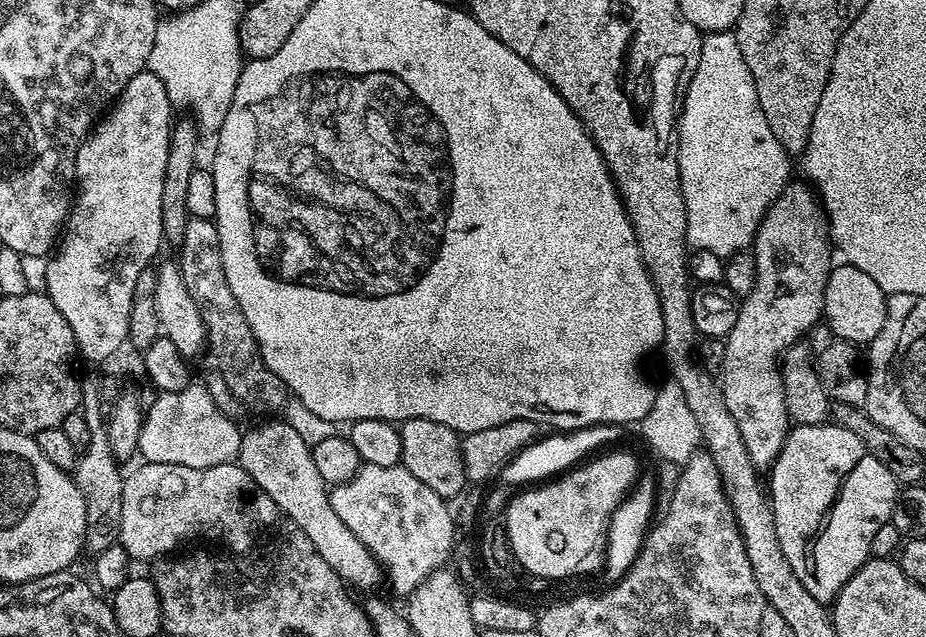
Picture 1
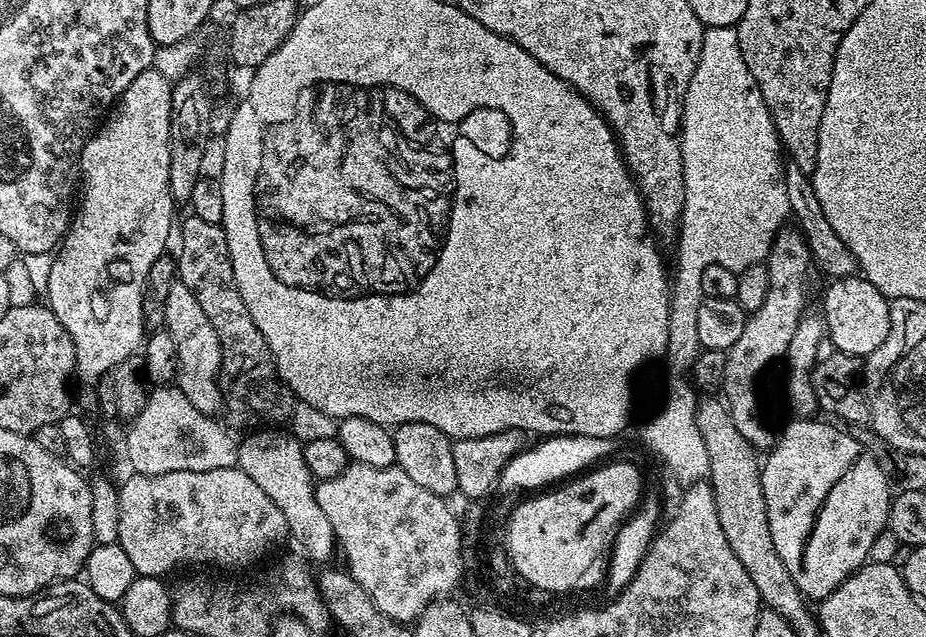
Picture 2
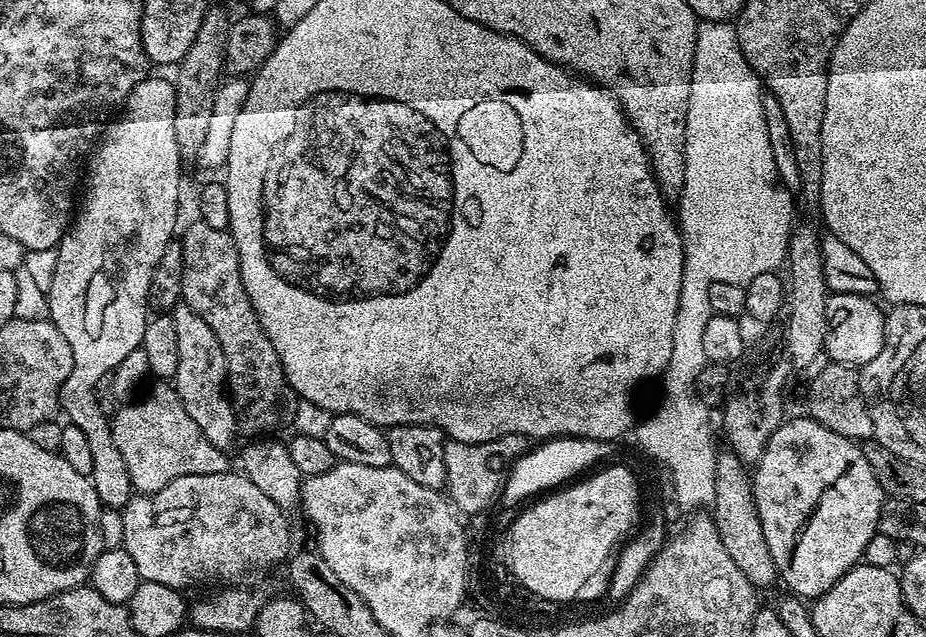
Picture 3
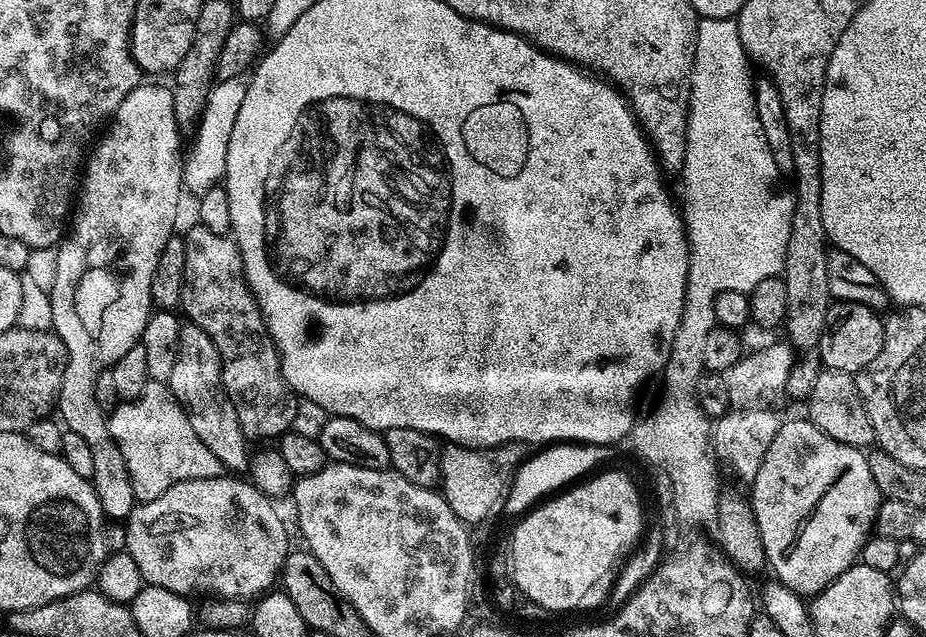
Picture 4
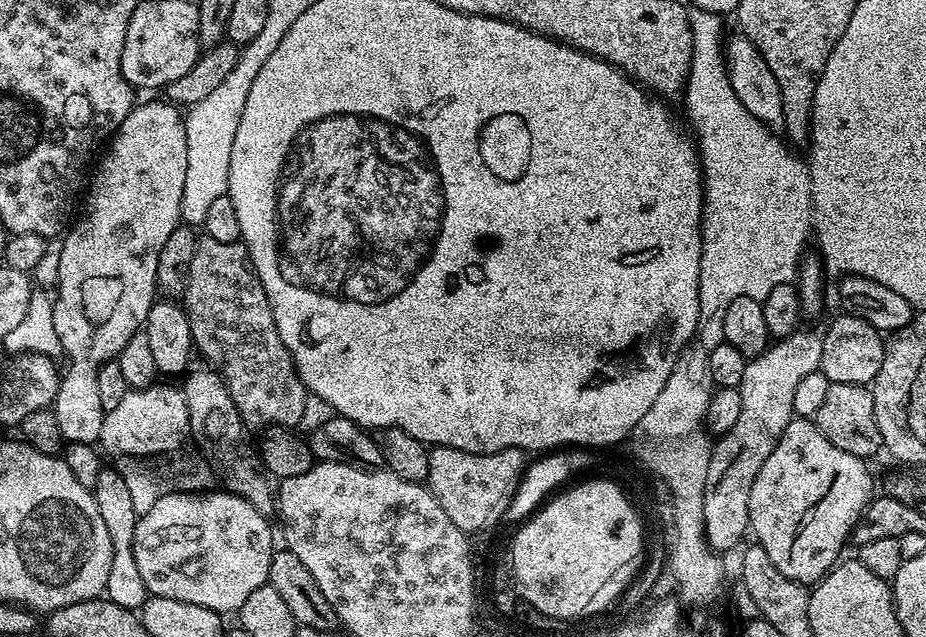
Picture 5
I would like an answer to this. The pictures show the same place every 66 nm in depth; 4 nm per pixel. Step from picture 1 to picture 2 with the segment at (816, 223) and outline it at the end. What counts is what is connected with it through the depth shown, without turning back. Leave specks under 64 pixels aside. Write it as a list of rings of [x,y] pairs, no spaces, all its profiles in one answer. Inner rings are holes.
[[[781,230],[772,239],[772,248],[766,261],[770,280],[770,286],[766,290],[766,302],[762,302],[762,306],[758,306],[758,310],[745,319],[742,335],[739,336],[738,342],[734,342],[734,346],[728,348],[726,356],[722,396],[728,405],[730,418],[734,418],[734,426],[738,426],[738,434],[742,434],[742,438],[746,438],[746,442],[750,442],[757,450],[767,449],[773,443],[774,432],[760,421],[760,412],[756,409],[756,379],[759,378],[760,372],[767,370],[768,364],[774,363],[775,360],[777,363],[783,357],[786,346],[790,346],[790,337],[798,328],[800,319],[806,315],[807,308],[804,307],[808,304],[808,271],[813,271],[814,268],[812,254],[804,237],[799,231],[788,231]]]

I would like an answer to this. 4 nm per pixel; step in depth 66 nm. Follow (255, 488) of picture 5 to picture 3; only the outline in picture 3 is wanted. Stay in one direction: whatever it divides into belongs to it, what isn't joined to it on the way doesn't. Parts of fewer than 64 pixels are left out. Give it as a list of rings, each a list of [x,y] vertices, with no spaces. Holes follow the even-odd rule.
[[[177,304],[170,315],[174,322],[174,334],[178,337],[178,370],[174,377],[176,396],[184,403],[186,414],[194,418],[198,430],[202,430],[214,446],[231,449],[232,439],[238,436],[238,425],[236,412],[226,391],[224,355],[222,346],[218,346],[218,337],[188,304]]]

